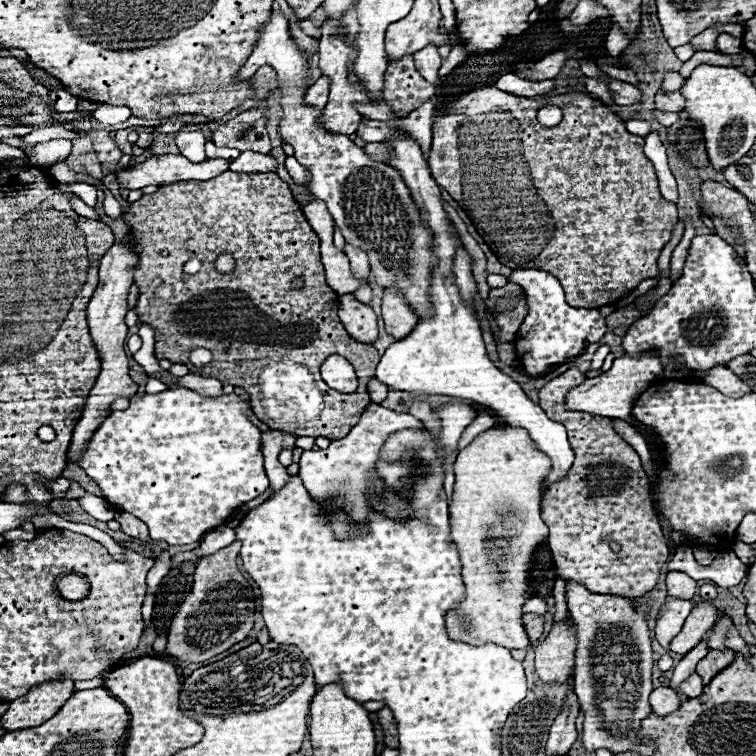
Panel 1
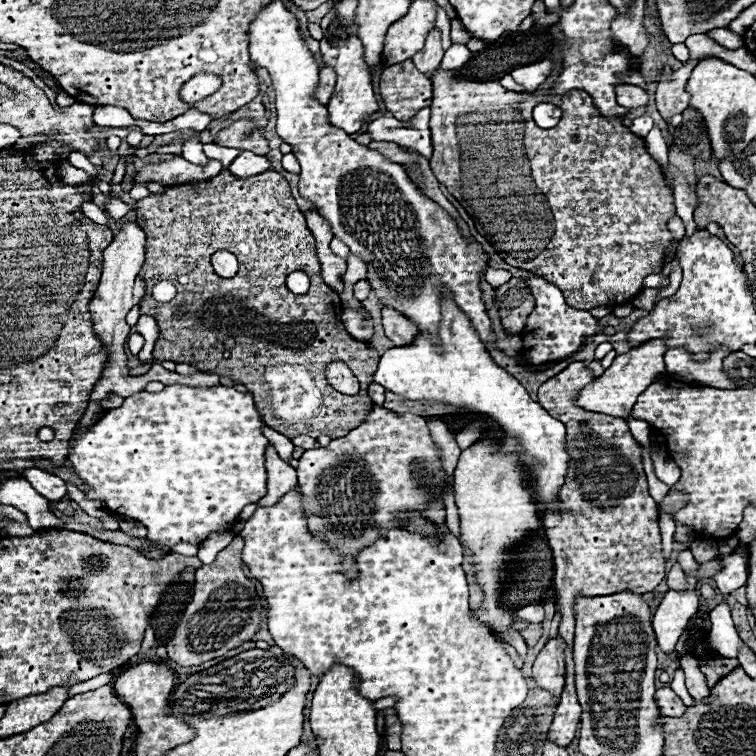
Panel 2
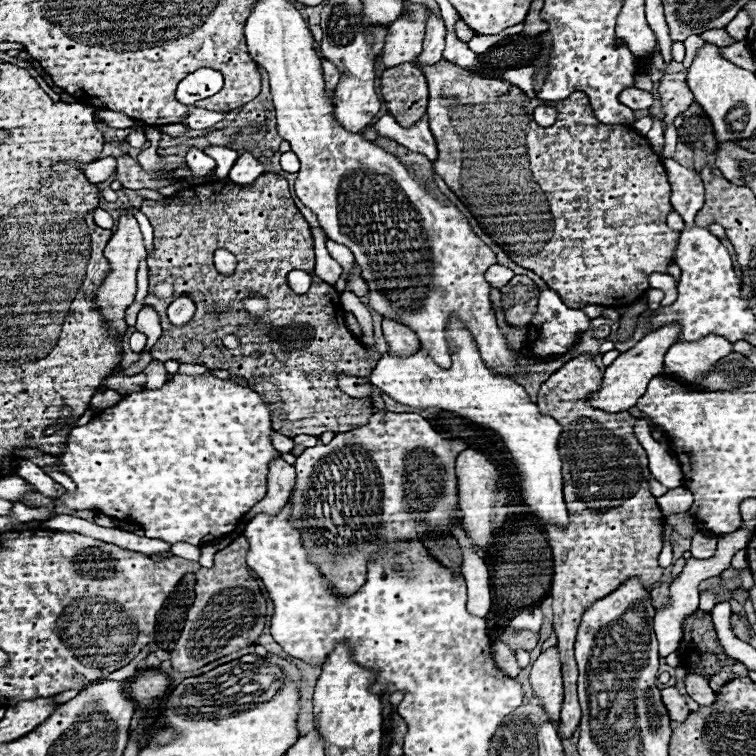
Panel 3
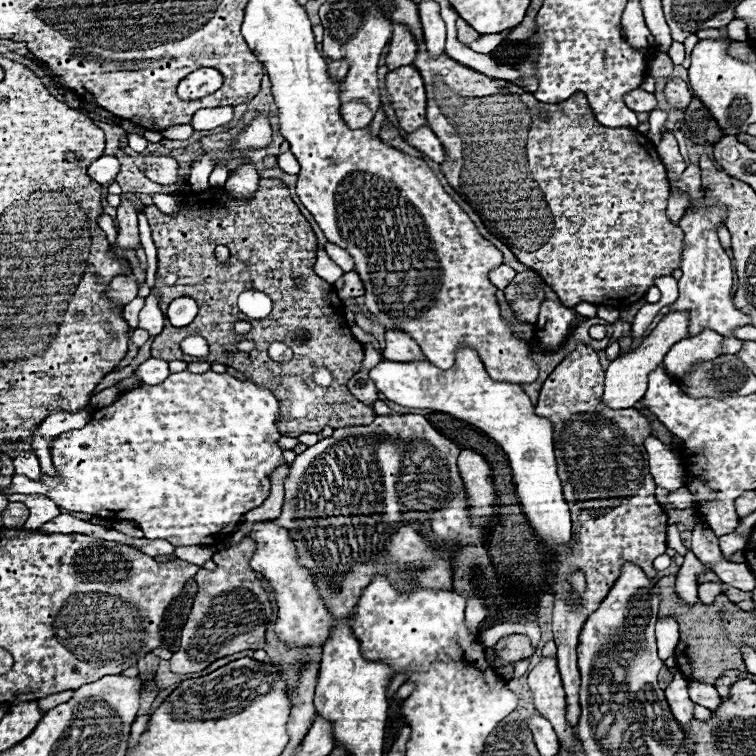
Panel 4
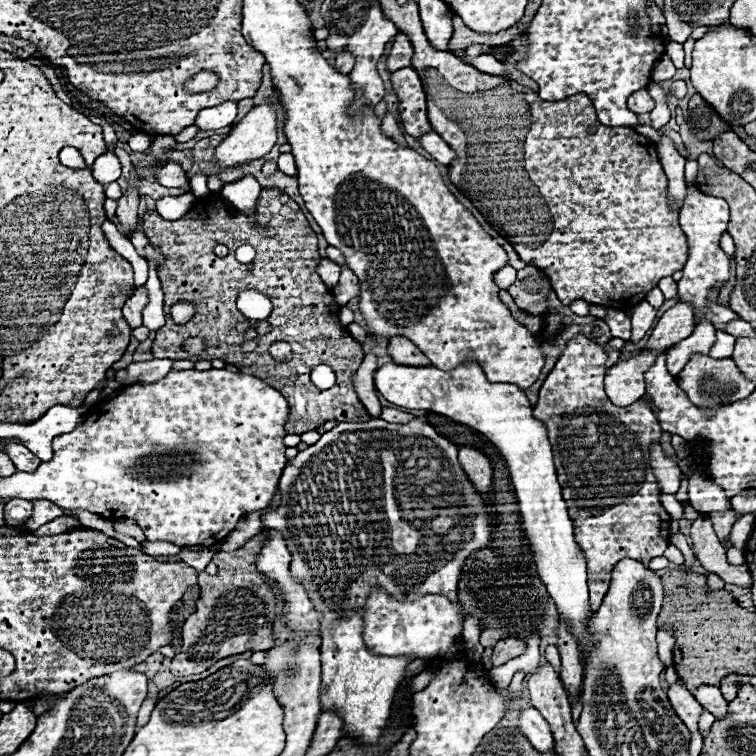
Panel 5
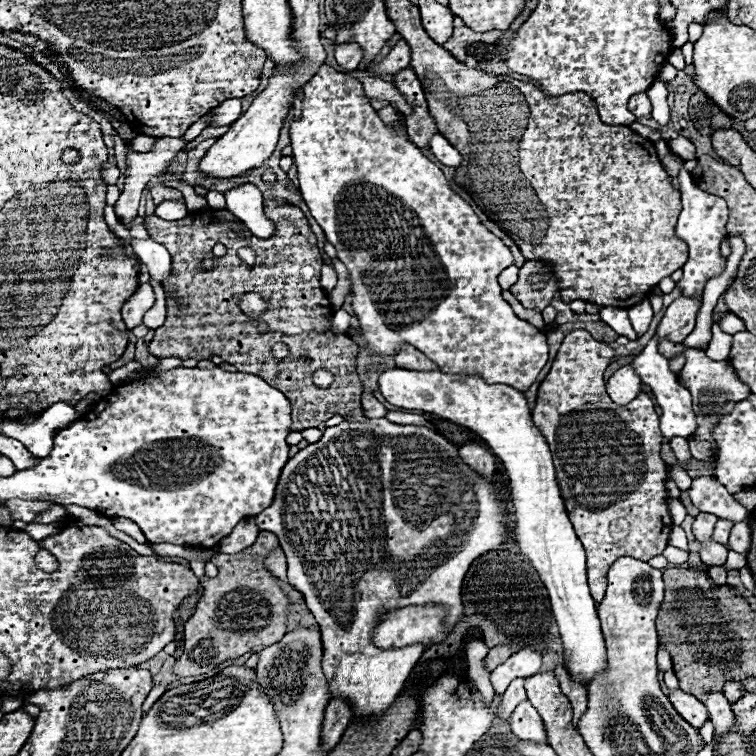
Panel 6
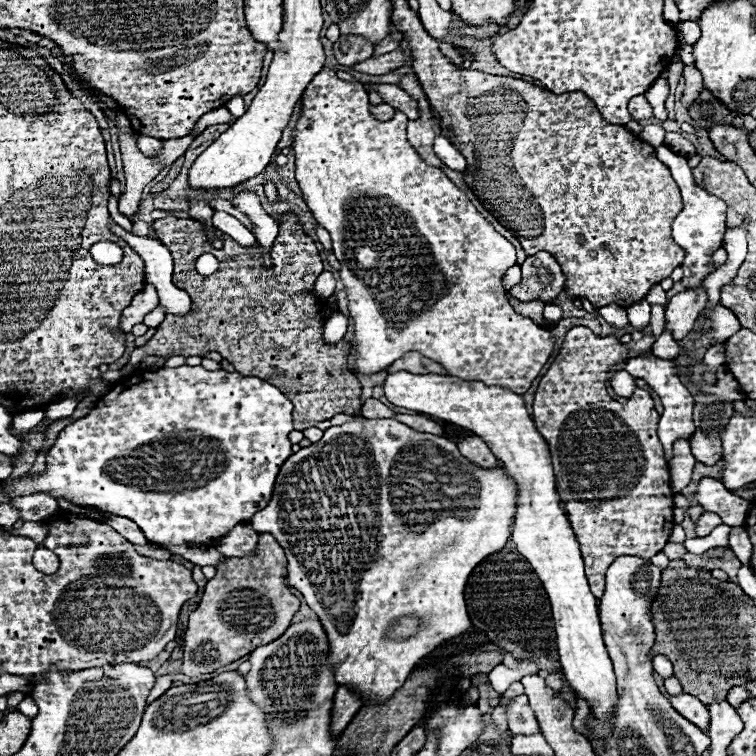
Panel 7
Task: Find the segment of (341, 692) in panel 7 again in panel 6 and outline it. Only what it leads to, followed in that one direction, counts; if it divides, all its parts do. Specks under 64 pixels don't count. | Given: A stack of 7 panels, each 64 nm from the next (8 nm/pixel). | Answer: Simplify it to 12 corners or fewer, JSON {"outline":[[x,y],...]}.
{"outline":[[330,700],[324,712],[324,752],[330,752],[350,724],[344,700]]}

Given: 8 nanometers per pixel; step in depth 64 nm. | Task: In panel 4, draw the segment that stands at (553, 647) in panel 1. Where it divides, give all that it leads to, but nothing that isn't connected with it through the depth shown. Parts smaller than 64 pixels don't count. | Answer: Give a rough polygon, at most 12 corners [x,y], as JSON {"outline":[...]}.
{"outline":[[556,658],[530,672],[534,704],[548,718],[562,748],[576,744],[566,722],[566,696]]}

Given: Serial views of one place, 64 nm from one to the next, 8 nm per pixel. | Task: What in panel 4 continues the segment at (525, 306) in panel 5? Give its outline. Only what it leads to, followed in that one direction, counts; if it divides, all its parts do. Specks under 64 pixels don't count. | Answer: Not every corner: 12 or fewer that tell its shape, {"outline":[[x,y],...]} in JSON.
{"outline":[[520,272],[504,288],[518,322],[534,324],[544,300],[542,278]]}

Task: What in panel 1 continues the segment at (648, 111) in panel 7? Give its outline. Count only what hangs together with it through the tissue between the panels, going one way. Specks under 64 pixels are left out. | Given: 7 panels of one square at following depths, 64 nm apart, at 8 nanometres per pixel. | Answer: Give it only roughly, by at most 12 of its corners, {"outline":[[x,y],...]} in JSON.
{"outline":[[608,80],[612,100],[620,106],[630,106],[642,100],[636,86]]}

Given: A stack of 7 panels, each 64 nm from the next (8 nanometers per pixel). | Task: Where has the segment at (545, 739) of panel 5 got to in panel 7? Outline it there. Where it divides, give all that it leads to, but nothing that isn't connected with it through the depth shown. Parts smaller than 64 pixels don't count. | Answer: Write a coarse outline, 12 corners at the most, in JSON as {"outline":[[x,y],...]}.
{"outline":[[528,698],[508,706],[508,730],[514,736],[540,734]]}

